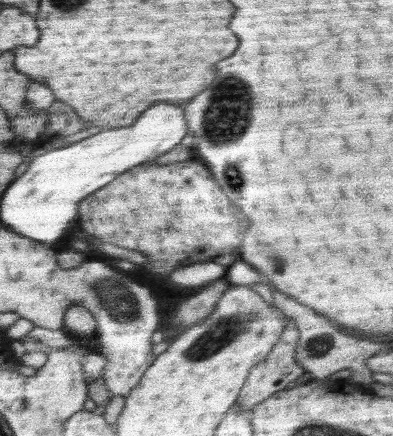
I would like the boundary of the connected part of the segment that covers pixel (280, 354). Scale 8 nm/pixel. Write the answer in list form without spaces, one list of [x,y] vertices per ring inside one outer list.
[[[285,319],[285,328],[283,328],[283,333],[279,336],[279,340],[271,348],[271,352],[265,356],[265,359],[257,362],[257,365],[251,368],[235,403],[243,403],[247,409],[253,409],[257,403],[265,401],[265,398],[271,397],[271,395],[294,385],[296,379],[305,373],[305,368],[299,366],[297,360],[295,360],[297,343],[299,343],[299,330],[297,330],[295,322]]]

